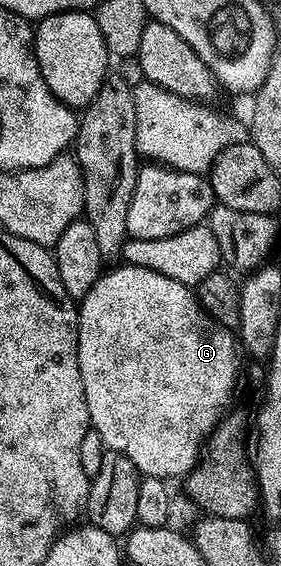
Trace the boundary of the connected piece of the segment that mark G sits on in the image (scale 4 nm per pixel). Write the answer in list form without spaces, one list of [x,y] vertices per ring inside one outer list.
[[[123,263],[122,268],[114,268],[111,270],[103,271],[102,275],[98,277],[97,282],[92,286],[92,290],[88,290],[88,294],[78,304],[78,361],[80,362],[80,378],[84,382],[84,398],[88,402],[88,414],[90,415],[90,426],[93,431],[100,434],[103,445],[109,451],[119,452],[128,457],[133,464],[138,468],[139,473],[143,477],[156,476],[159,478],[171,478],[170,476],[185,477],[189,472],[194,469],[195,464],[198,463],[203,451],[204,445],[210,439],[210,435],[214,433],[214,427],[220,423],[222,417],[226,415],[230,404],[234,400],[234,387],[238,384],[238,356],[240,357],[240,344],[236,339],[235,333],[231,329],[226,328],[222,324],[217,324],[215,320],[210,317],[202,305],[198,302],[198,297],[191,289],[187,288],[185,284],[176,282],[172,278],[164,278],[164,274],[160,274],[156,270],[144,270],[140,266],[132,266],[128,263]]]

